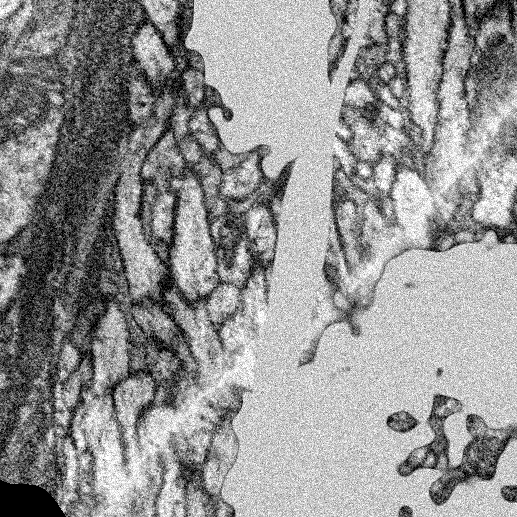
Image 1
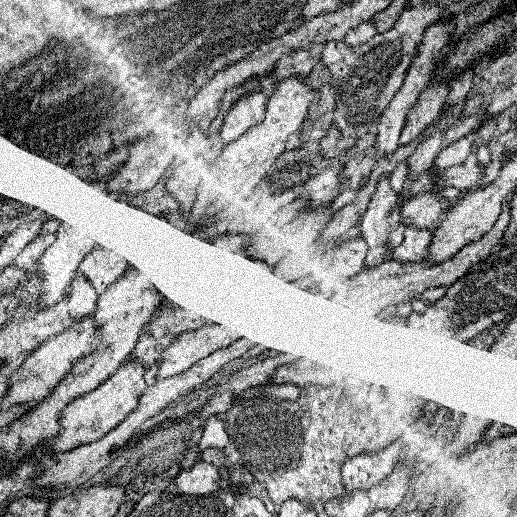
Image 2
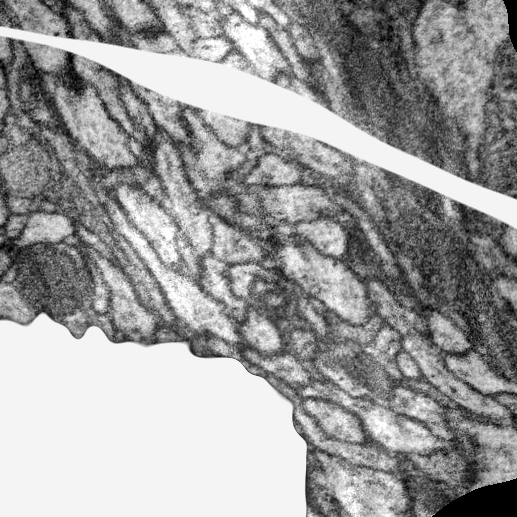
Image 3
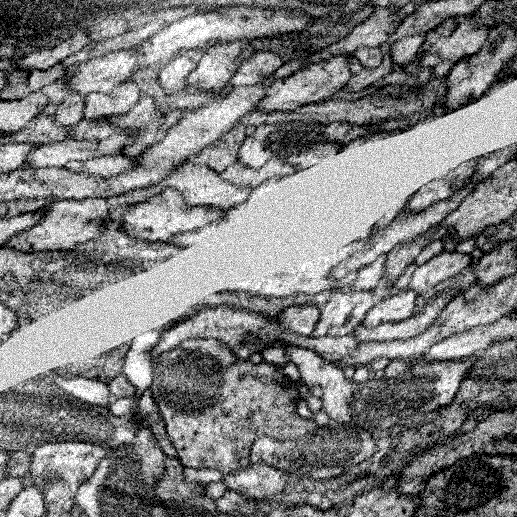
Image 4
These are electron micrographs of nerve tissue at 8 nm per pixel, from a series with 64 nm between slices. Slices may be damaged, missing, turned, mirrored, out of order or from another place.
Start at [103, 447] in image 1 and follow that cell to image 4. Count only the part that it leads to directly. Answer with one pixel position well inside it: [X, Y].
[102, 74]

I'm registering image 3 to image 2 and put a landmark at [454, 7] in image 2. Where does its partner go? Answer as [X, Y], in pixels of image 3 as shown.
[432, 444]

